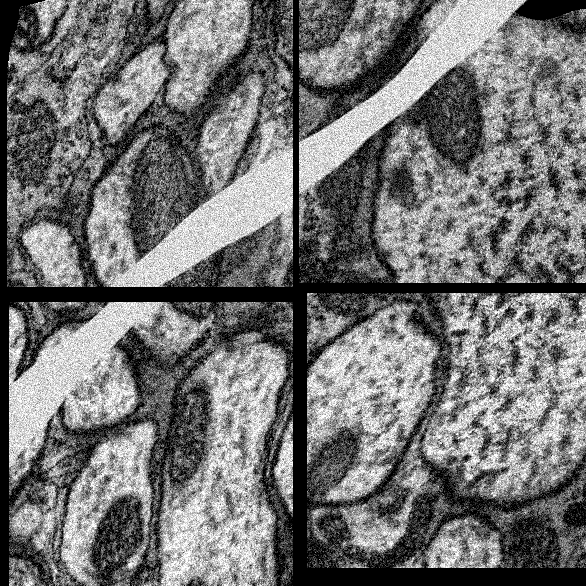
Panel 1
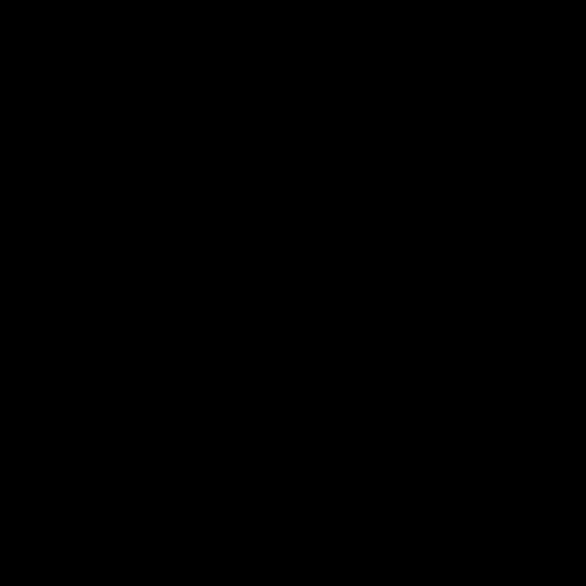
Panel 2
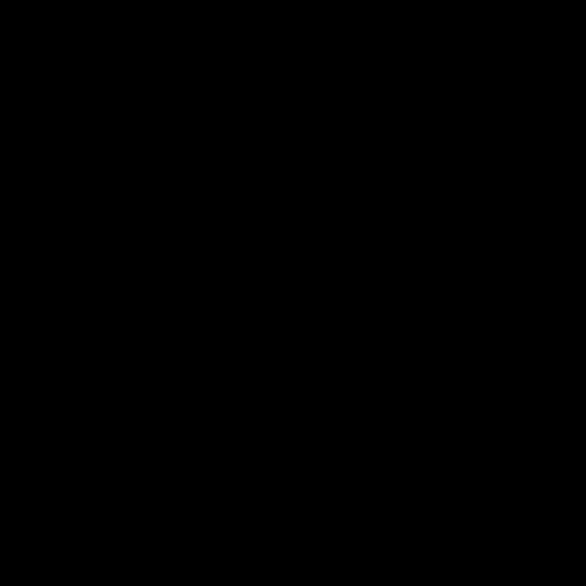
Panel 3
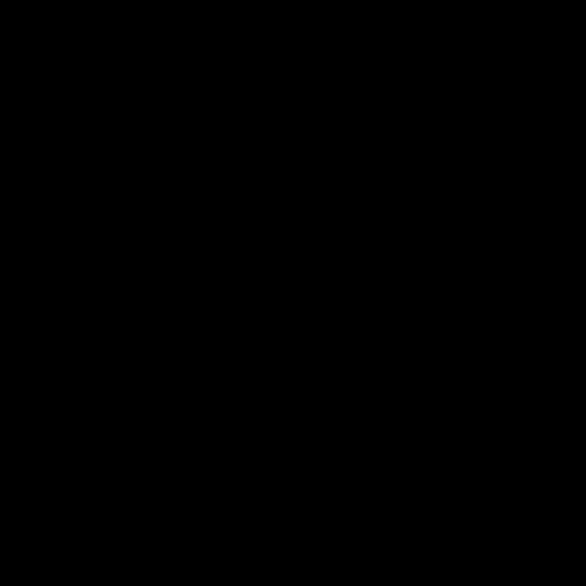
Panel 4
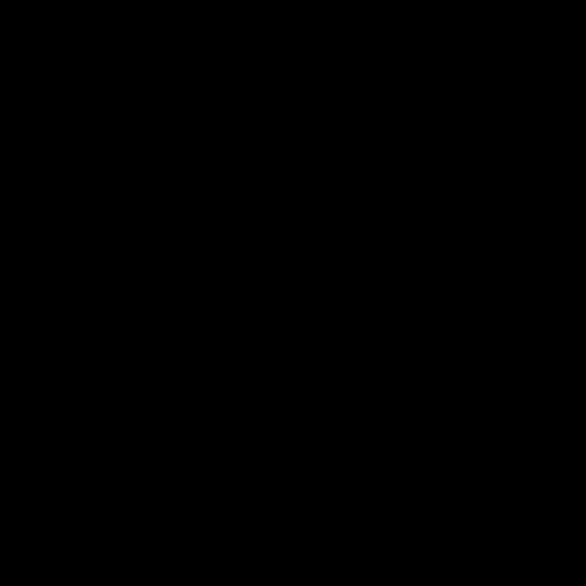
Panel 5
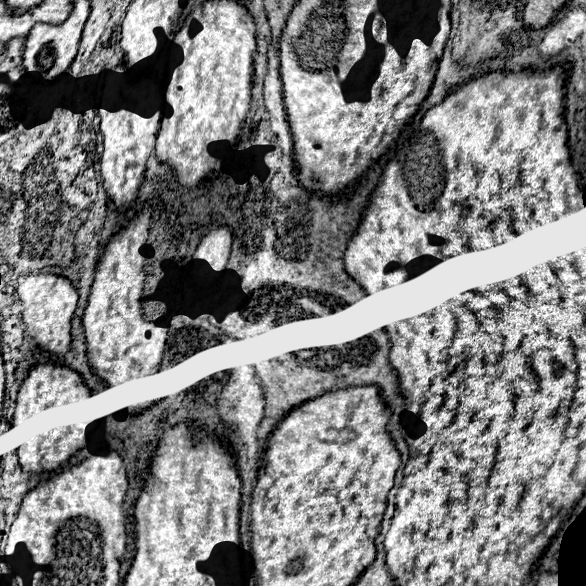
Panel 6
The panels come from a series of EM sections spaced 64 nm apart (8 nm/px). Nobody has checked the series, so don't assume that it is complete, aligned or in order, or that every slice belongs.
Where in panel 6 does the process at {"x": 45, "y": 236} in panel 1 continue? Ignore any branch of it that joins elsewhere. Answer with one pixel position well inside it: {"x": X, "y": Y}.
{"x": 50, "y": 301}

